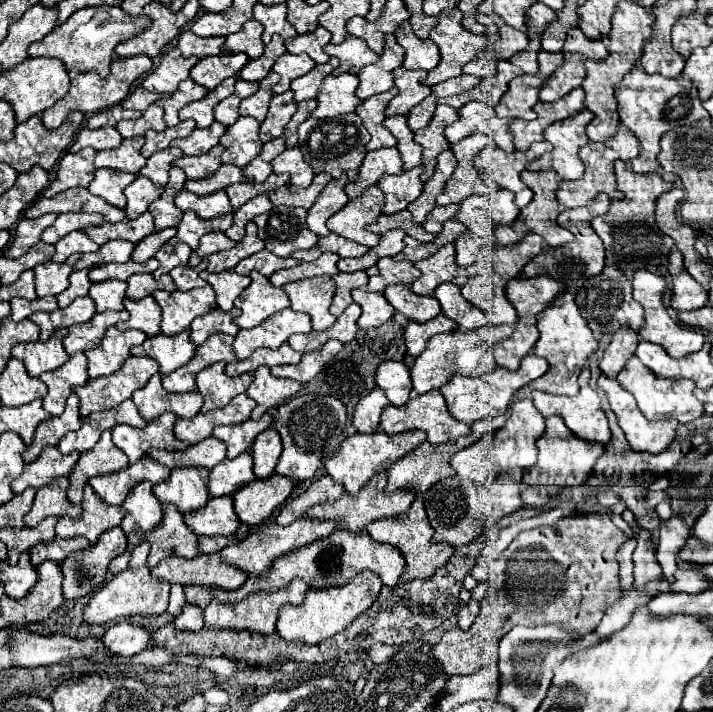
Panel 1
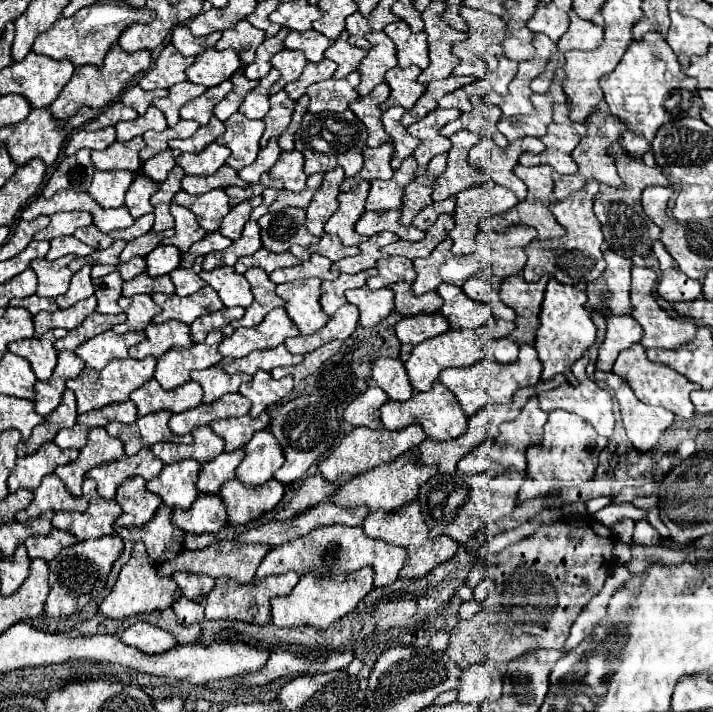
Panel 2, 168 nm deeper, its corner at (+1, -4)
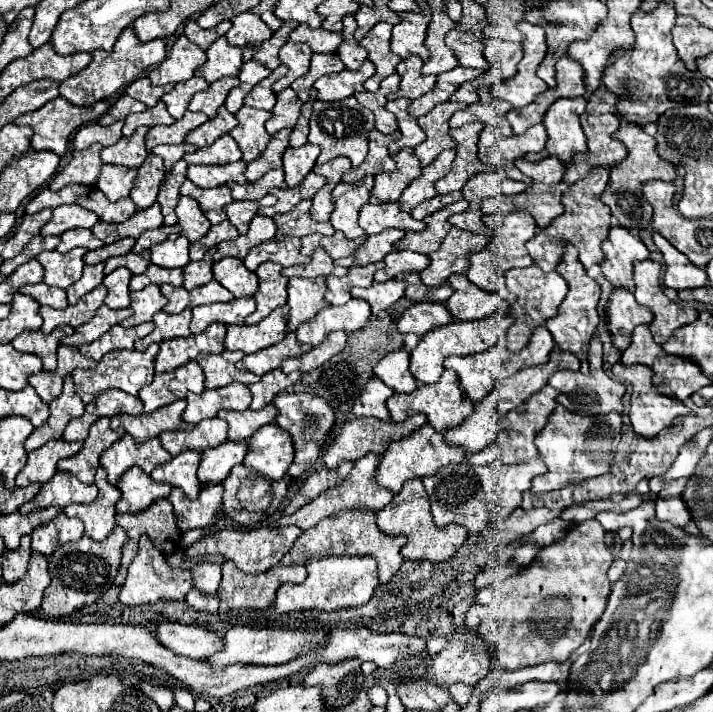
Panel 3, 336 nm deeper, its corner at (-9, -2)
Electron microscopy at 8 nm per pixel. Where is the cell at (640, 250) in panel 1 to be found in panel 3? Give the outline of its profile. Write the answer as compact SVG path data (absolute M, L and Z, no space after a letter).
M624 122L620 126L620 130L614 134L616 140L620 140L626 148L628 148L628 156L610 168L610 180L608 180L608 186L606 190L602 192L600 200L610 206L612 210L612 218L618 226L624 226L624 228L630 228L630 232L638 232L642 230L644 226L650 226L652 222L652 206L648 204L646 198L642 198L642 182L646 180L668 180L668 182L674 182L676 180L676 166L672 162L666 162L658 156L656 152L656 142L652 136L648 136L640 126L636 124L630 124L630 122Z

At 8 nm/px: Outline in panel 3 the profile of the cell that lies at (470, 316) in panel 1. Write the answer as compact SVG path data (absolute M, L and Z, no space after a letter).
M454 274L448 278L450 286L454 288L454 294L448 298L446 308L452 312L458 320L482 320L494 314L496 310L508 312L508 304L498 296L480 290L476 284L472 284L464 274Z

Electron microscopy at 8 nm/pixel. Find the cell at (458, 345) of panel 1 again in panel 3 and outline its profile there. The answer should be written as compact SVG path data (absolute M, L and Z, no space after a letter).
M498 310L498 314L492 314L484 320L472 320L472 322L456 320L448 326L440 326L436 330L428 332L420 340L420 344L412 350L412 354L410 354L410 372L418 382L434 384L434 382L440 380L442 368L444 368L444 358L448 358L448 356L470 356L470 354L476 354L476 352L484 352L490 346L498 344L506 336L506 330L512 324L514 324L512 316Z

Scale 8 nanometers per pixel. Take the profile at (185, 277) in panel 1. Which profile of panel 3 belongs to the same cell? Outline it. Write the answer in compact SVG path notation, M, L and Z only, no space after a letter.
M210 248L204 258L200 262L188 262L184 266L184 288L186 290L194 290L198 286L208 284L214 276L212 276L212 256L214 256L216 248Z

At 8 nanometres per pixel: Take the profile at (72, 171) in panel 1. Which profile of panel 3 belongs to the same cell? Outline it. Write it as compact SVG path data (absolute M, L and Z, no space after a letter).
M92 144L88 150L74 152L74 158L70 160L70 164L52 178L50 190L56 192L68 184L84 184L84 186L96 184L96 178L102 168L100 150L102 150L100 144Z

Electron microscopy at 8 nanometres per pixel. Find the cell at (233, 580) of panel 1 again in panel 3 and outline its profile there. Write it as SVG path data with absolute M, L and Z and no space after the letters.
M284 526L284 528L256 528L256 530L222 530L198 540L190 548L184 550L186 558L196 558L196 556L206 556L206 554L222 554L226 560L232 560L240 570L248 574L258 574L264 570L270 570L280 562L280 558L292 548L294 540L300 536L300 528L296 526Z

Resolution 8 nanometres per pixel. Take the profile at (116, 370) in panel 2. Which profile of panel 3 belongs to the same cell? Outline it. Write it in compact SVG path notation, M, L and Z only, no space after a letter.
M150 344L144 352L138 350L120 350L120 352L108 352L94 370L76 370L72 374L74 384L76 384L76 392L82 398L84 404L94 402L104 390L110 388L120 388L132 396L138 396L140 388L148 384L152 372L154 372L154 360L158 354L158 344Z

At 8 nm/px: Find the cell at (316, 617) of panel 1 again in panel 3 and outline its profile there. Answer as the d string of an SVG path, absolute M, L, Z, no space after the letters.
M372 556L320 558L320 560L308 562L306 570L308 570L306 582L282 584L278 588L276 600L274 600L274 608L278 614L288 614L288 612L298 612L298 610L334 612L334 610L342 610L342 608L362 606L372 598L374 588L378 586L378 564Z

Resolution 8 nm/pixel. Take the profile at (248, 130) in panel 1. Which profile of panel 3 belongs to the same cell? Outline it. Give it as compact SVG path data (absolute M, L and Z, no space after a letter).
M244 106L240 112L236 112L238 126L230 132L230 136L240 146L242 160L246 164L256 160L270 142L270 136L264 130L264 124L268 118L270 118L270 112L258 110L258 108L248 108L248 106Z

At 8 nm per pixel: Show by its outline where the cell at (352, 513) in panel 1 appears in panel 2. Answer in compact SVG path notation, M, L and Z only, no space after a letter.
M418 448L404 452L402 456L398 456L396 460L382 464L378 468L372 468L364 474L354 476L352 480L348 480L336 494L334 494L334 502L346 508L356 508L356 506L368 506L370 512L374 510L398 510L402 504L408 504L412 498L416 498L420 486L424 482L428 482L428 478L432 478L438 472L436 466L430 464L422 464L420 462L420 452Z

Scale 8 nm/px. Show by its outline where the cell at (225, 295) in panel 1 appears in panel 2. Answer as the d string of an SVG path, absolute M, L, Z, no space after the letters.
M220 266L210 272L202 270L200 278L220 294L224 306L248 308L254 300L248 280L242 274L236 274L234 268L230 268L230 266Z

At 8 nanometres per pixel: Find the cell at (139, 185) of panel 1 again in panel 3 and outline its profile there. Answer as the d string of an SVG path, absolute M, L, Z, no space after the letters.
M150 154L146 162L138 168L138 176L134 180L134 188L130 192L130 198L138 206L138 210L146 210L156 202L158 188L164 180L164 164L158 156Z

